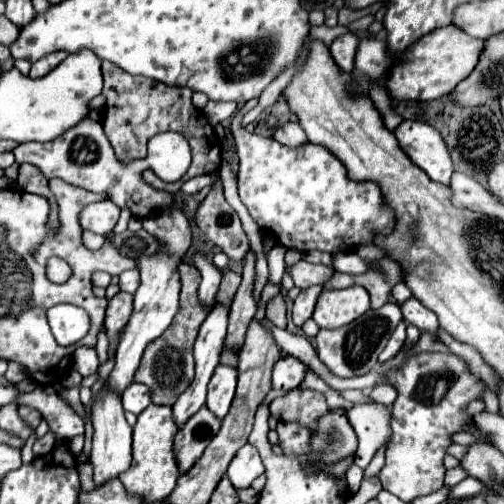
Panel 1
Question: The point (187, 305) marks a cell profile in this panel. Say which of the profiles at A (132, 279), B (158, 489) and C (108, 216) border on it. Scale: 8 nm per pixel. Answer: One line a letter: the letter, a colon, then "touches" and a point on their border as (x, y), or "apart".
A: apart
B: touches (160, 404)
C: apart

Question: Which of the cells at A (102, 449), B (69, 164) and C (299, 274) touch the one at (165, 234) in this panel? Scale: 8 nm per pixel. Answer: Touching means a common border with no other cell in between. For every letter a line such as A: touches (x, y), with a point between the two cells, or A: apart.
A: touches (113, 389)
B: touches (157, 212)
C: apart

